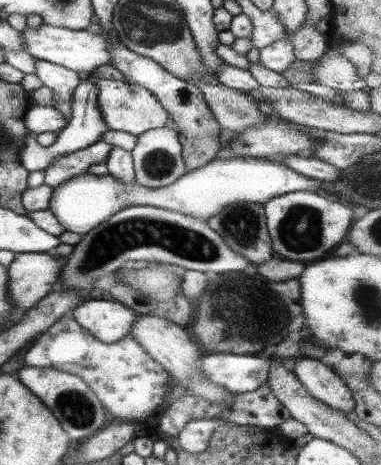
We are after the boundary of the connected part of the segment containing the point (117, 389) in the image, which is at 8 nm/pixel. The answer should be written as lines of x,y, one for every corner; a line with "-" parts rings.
72,315
62,316
60,321
44,330
26,353
24,363
30,367
54,367
76,374
88,384
104,408
120,421
145,421
158,405
166,402
172,383
166,368
154,361
132,335
126,335
116,343
102,343

